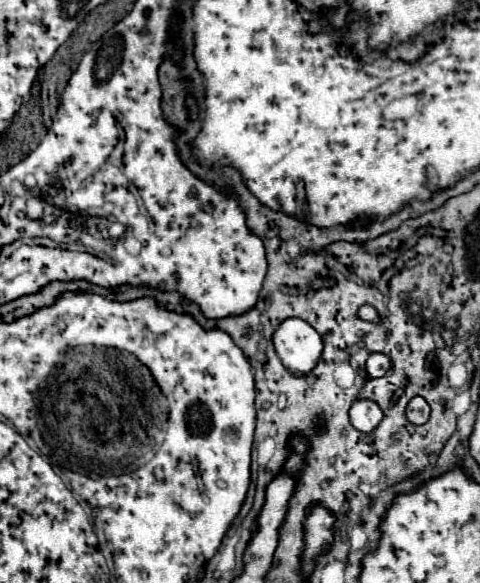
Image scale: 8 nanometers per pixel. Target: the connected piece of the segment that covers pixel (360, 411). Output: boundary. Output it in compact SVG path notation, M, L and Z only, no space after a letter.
M354 400L354 404L350 406L350 422L356 430L368 434L372 432L380 422L382 422L382 410L378 406L374 408L366 408L366 406L356 406L358 402Z

